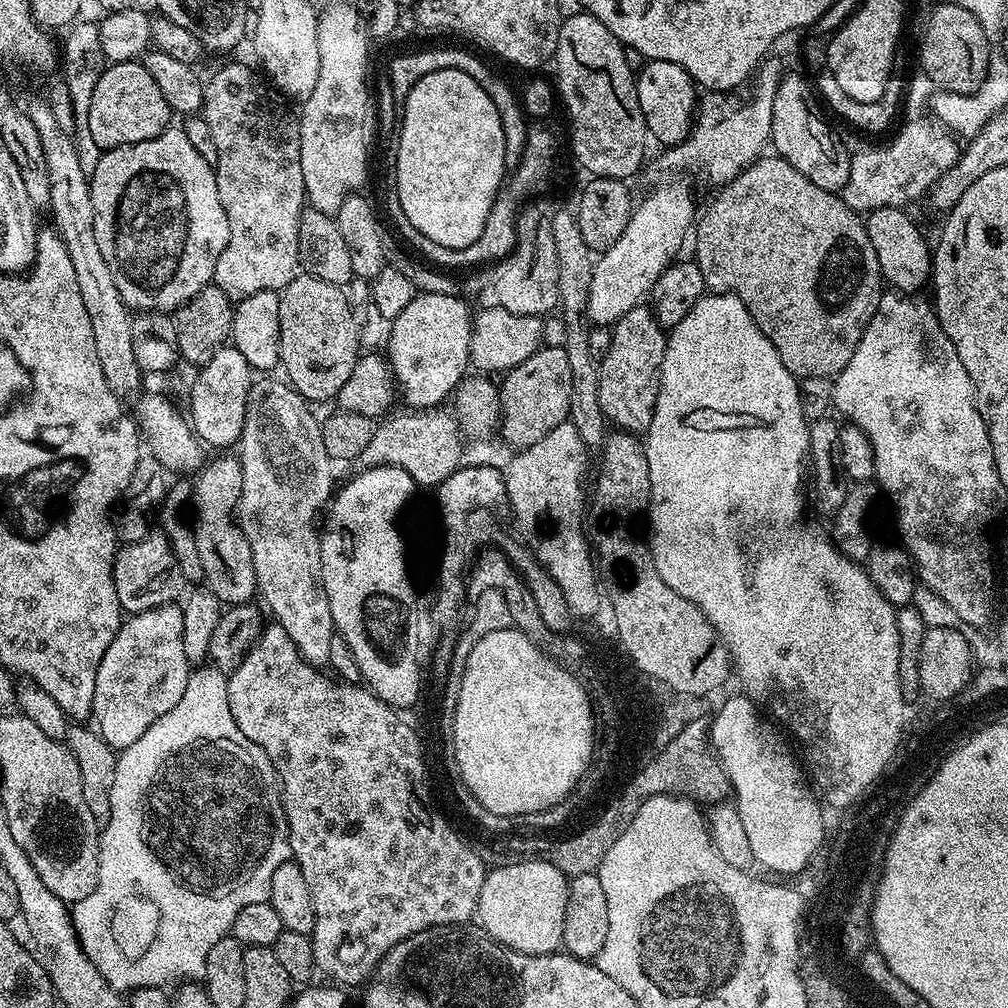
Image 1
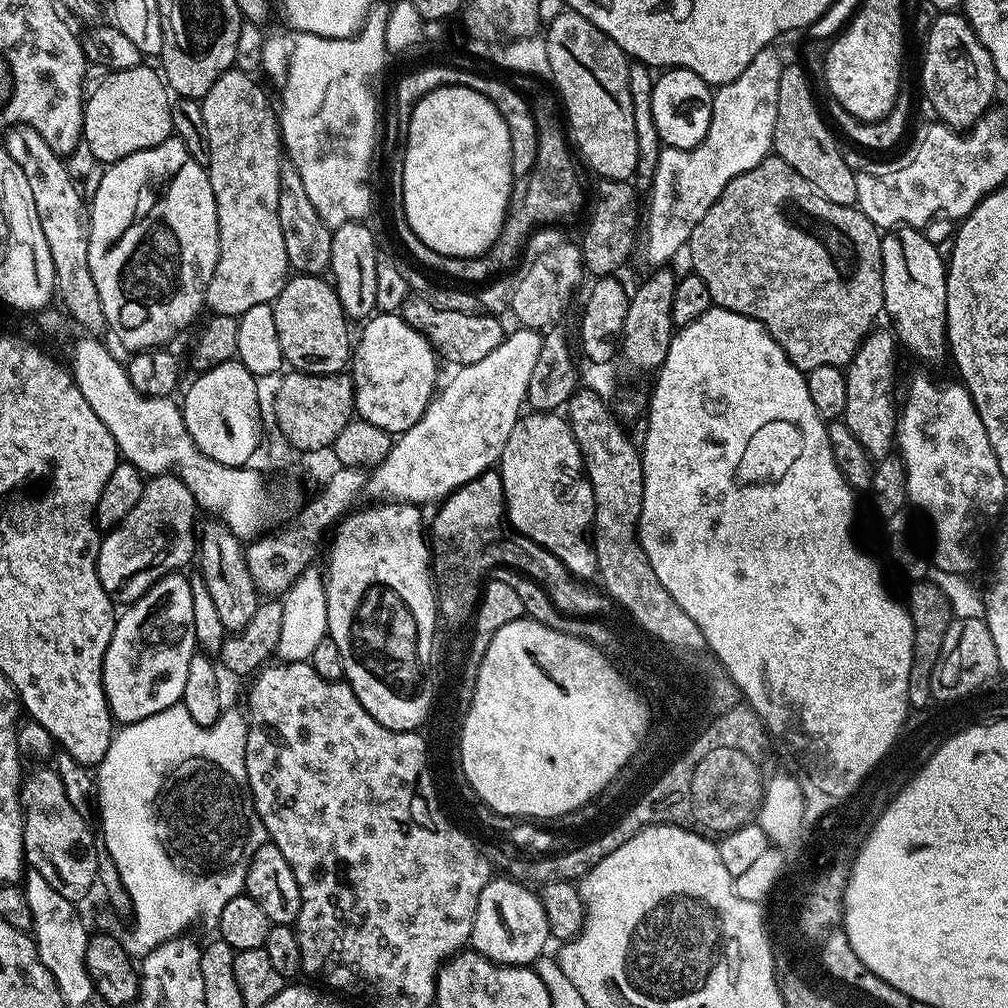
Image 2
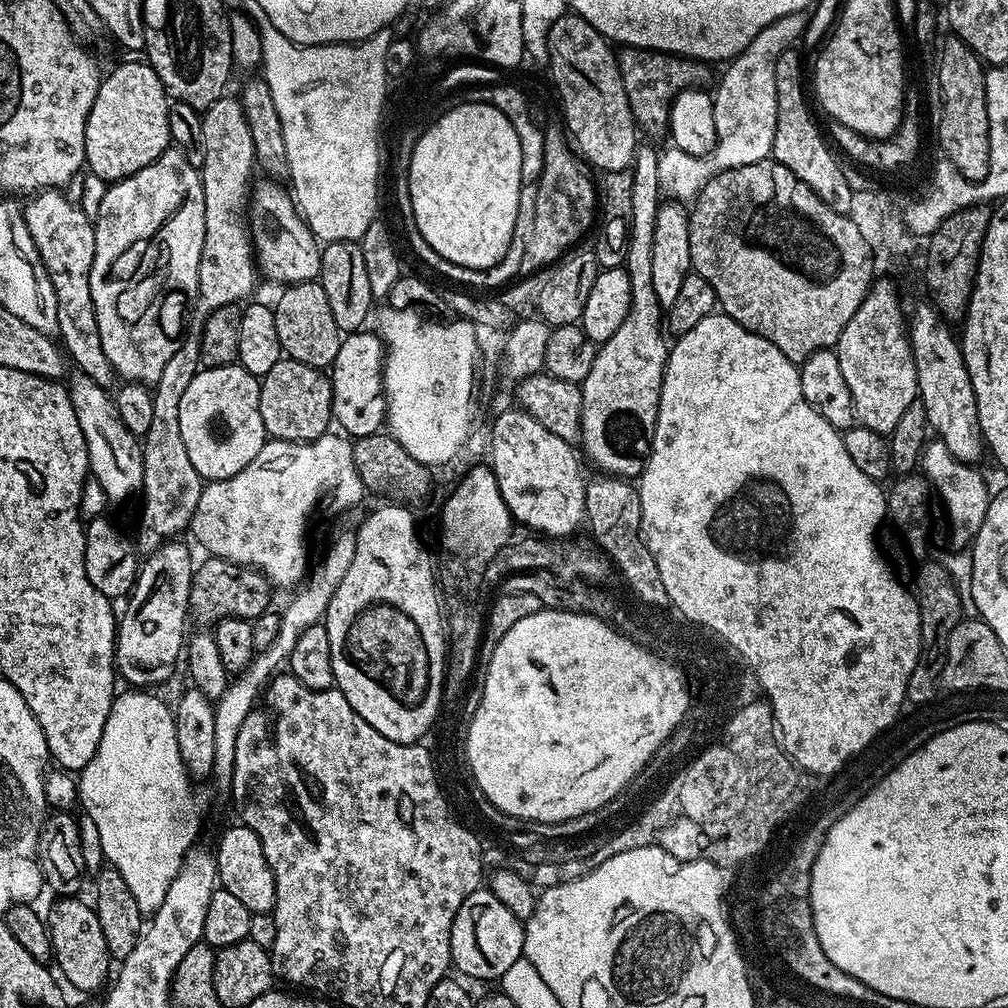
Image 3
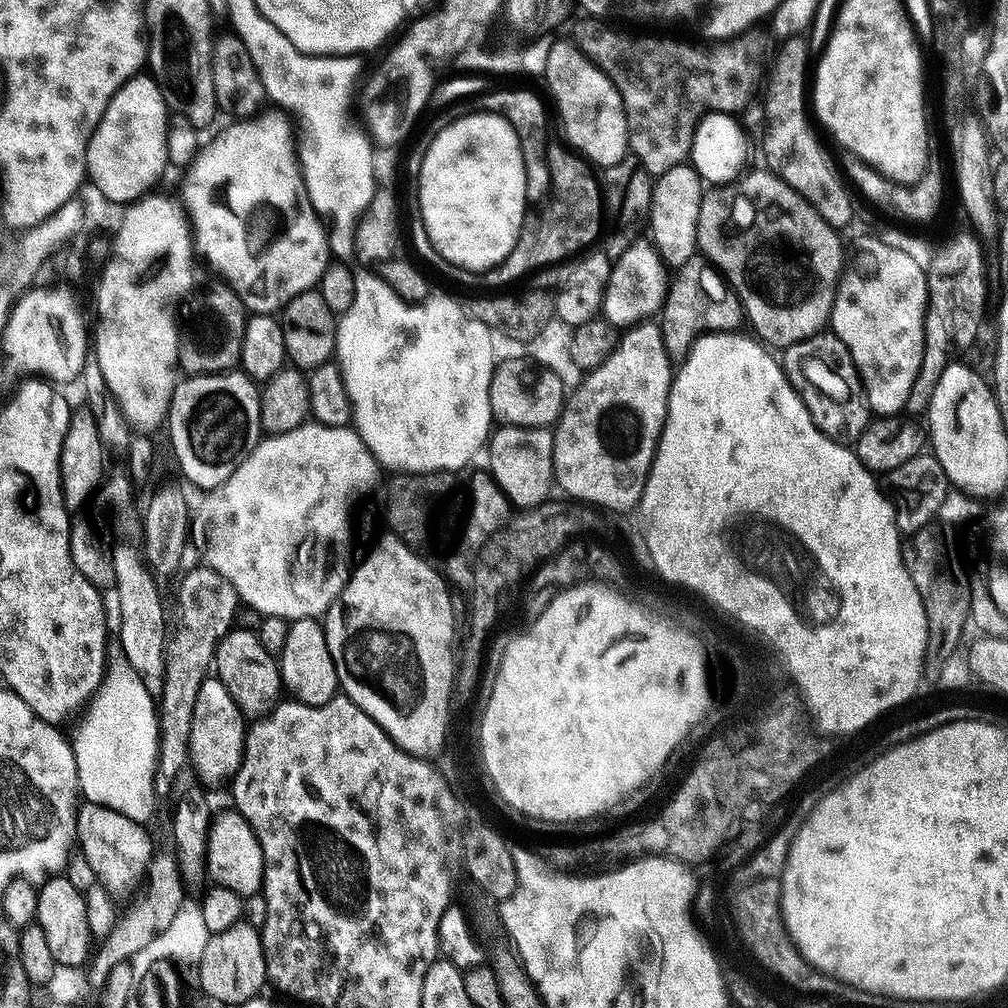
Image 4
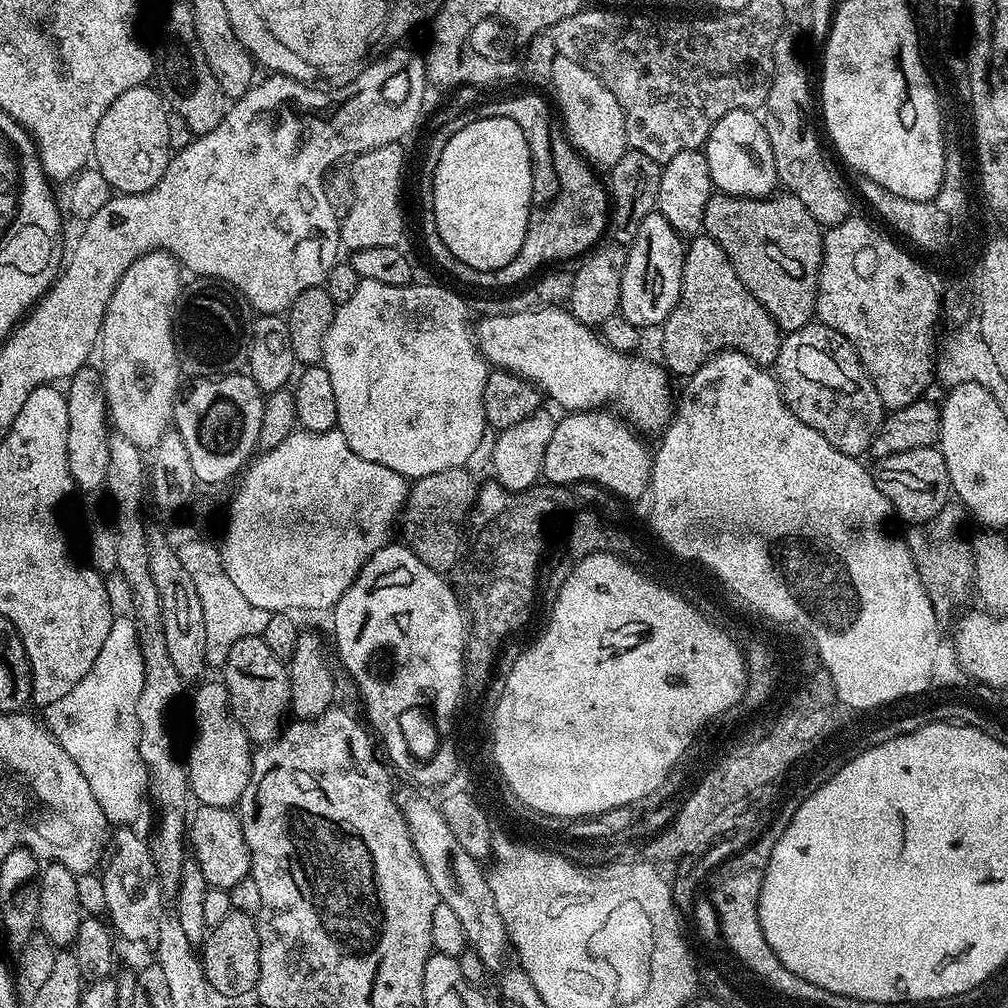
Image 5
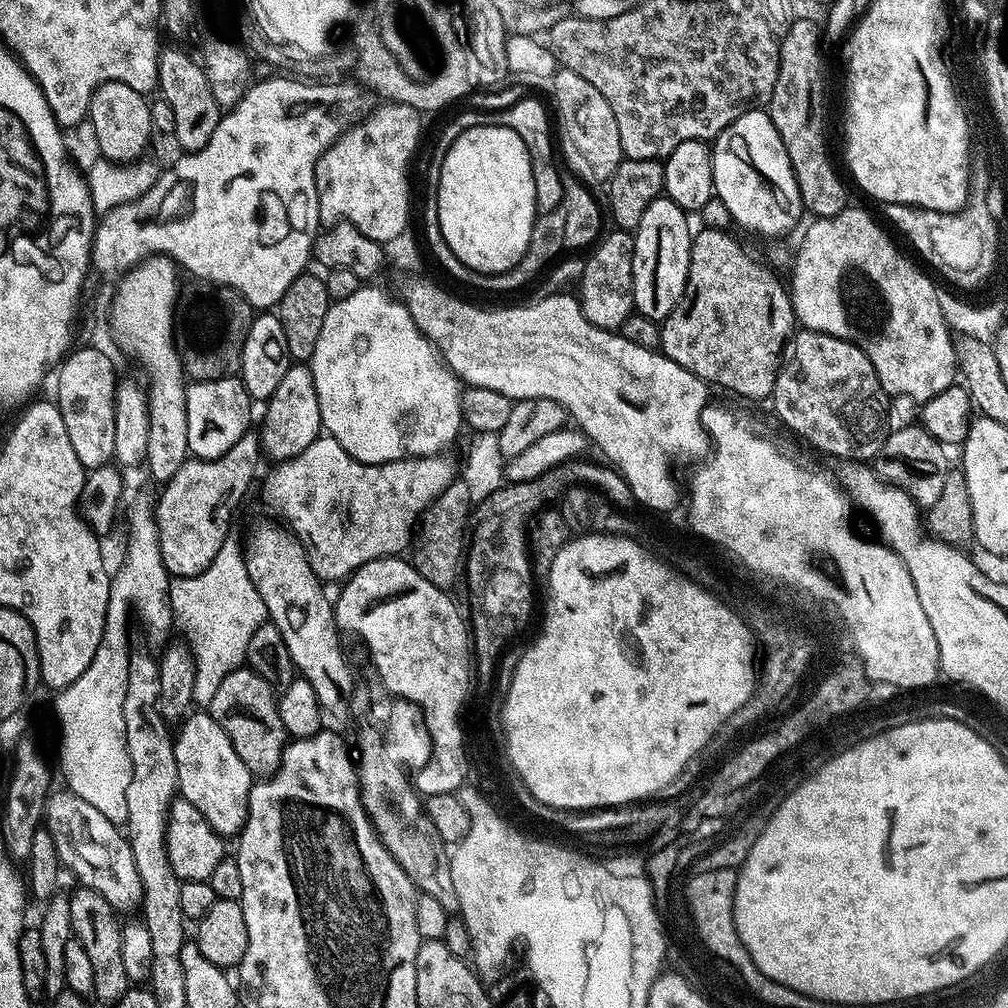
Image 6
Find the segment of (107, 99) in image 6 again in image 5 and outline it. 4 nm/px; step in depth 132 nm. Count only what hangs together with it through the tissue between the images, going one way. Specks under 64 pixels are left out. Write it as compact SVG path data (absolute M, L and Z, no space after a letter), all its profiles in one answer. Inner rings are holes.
M139 84L137 88L126 90L110 102L106 114L98 122L92 139L91 159L94 167L100 171L102 178L108 183L109 189L120 194L137 196L139 192L148 192L162 178L164 171L168 169L170 149L166 142L166 107L161 95L155 87L148 84Z

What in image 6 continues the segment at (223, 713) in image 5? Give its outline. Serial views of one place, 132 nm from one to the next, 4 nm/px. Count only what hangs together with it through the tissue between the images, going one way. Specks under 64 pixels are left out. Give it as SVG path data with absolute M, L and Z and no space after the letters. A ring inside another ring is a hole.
M192 710L179 721L172 749L178 766L179 795L205 816L223 838L239 837L248 817L248 795L254 783L252 771L238 758L238 750L226 738L226 730L207 710Z

